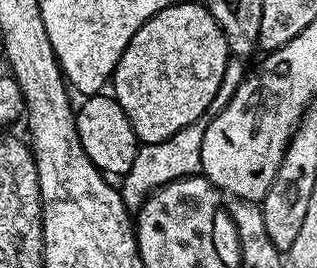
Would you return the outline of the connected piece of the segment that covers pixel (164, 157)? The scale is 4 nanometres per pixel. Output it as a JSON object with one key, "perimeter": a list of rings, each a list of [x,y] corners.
{"perimeter":[[[231,57],[227,61],[223,81],[219,81],[219,89],[215,92],[215,97],[211,97],[211,105],[207,105],[204,117],[196,119],[191,125],[187,125],[183,129],[179,129],[179,133],[167,137],[167,141],[138,146],[137,156],[131,169],[119,183],[121,200],[124,201],[126,207],[130,209],[140,208],[146,197],[153,194],[156,188],[162,187],[163,184],[169,183],[173,179],[182,179],[185,175],[196,175],[201,171],[203,133],[207,129],[209,120],[219,117],[219,113],[223,113],[227,101],[231,101],[231,97],[235,97],[235,89],[239,89],[239,85],[247,74],[245,63],[246,60],[241,57]]]}

